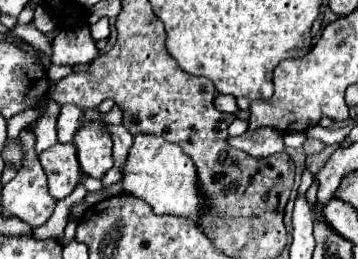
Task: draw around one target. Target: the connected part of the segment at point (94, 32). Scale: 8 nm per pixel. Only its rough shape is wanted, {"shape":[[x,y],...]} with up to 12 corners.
{"shape":[[109,19],[91,25],[91,37],[101,41],[109,35]]}

